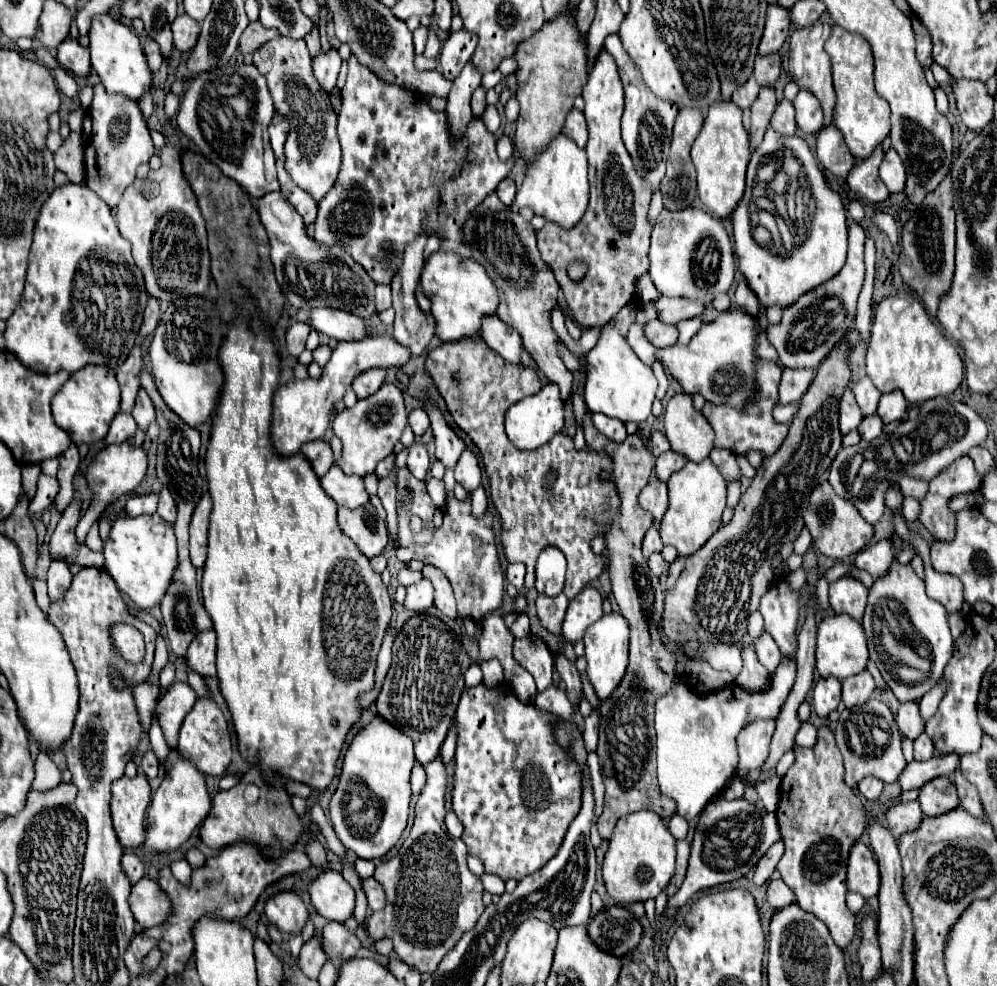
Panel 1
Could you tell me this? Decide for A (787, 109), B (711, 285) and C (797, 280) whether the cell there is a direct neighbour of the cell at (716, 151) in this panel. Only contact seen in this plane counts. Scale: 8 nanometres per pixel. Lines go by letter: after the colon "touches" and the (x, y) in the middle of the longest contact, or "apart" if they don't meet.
A: apart
B: touches (710, 212)
C: touches (740, 201)

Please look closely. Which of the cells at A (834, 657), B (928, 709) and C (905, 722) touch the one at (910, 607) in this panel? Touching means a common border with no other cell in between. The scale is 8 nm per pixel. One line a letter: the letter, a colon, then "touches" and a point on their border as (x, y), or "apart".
A: touches (866, 640)
B: touches (930, 689)
C: touches (909, 701)

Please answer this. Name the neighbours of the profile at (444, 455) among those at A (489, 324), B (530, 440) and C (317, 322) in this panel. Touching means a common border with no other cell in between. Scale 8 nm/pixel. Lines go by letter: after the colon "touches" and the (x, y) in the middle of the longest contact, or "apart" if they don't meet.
A: apart
B: apart
C: apart

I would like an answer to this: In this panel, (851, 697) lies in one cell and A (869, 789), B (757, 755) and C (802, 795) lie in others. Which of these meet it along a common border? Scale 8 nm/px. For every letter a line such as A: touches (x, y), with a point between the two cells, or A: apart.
A: apart
B: apart
C: apart

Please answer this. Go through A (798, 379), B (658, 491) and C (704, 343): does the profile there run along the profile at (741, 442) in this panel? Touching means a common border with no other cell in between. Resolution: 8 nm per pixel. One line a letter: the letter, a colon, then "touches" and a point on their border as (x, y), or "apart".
A: touches (779, 384)
B: apart
C: touches (745, 402)

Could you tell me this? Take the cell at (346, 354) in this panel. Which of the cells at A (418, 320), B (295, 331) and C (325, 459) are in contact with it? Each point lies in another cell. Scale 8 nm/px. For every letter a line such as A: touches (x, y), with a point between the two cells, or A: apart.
A: touches (401, 343)
B: apart
C: touches (307, 442)

